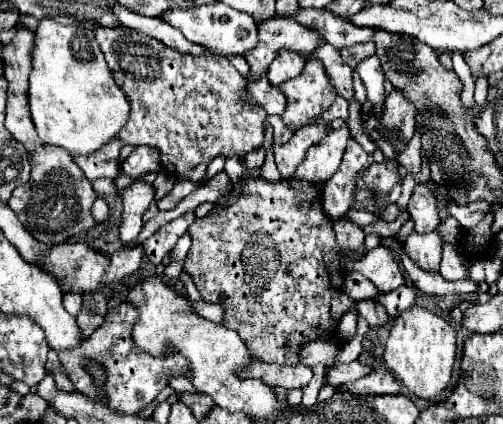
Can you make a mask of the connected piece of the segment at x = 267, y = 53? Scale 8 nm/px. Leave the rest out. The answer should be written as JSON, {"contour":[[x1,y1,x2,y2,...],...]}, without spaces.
{"contour":[[274,17,258,25,258,43,244,57,250,63,250,75,258,77,262,71,268,71,268,65,282,49,308,55,322,41,318,31,306,29,292,19]]}

